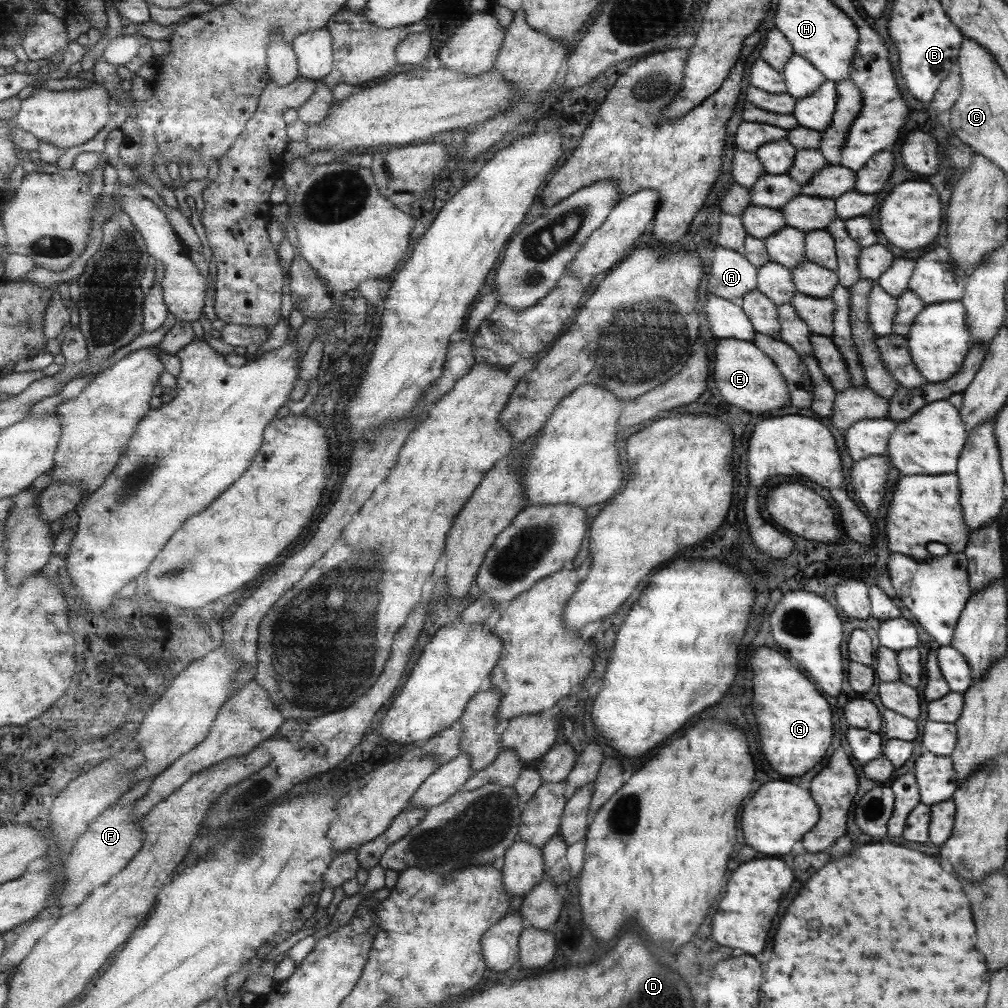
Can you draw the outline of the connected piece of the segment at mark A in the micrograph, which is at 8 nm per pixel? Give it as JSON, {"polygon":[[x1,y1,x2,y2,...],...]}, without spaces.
{"polygon":[[718,246,711,260,707,277,707,292,719,298,738,302,757,286,757,269,742,252]]}

